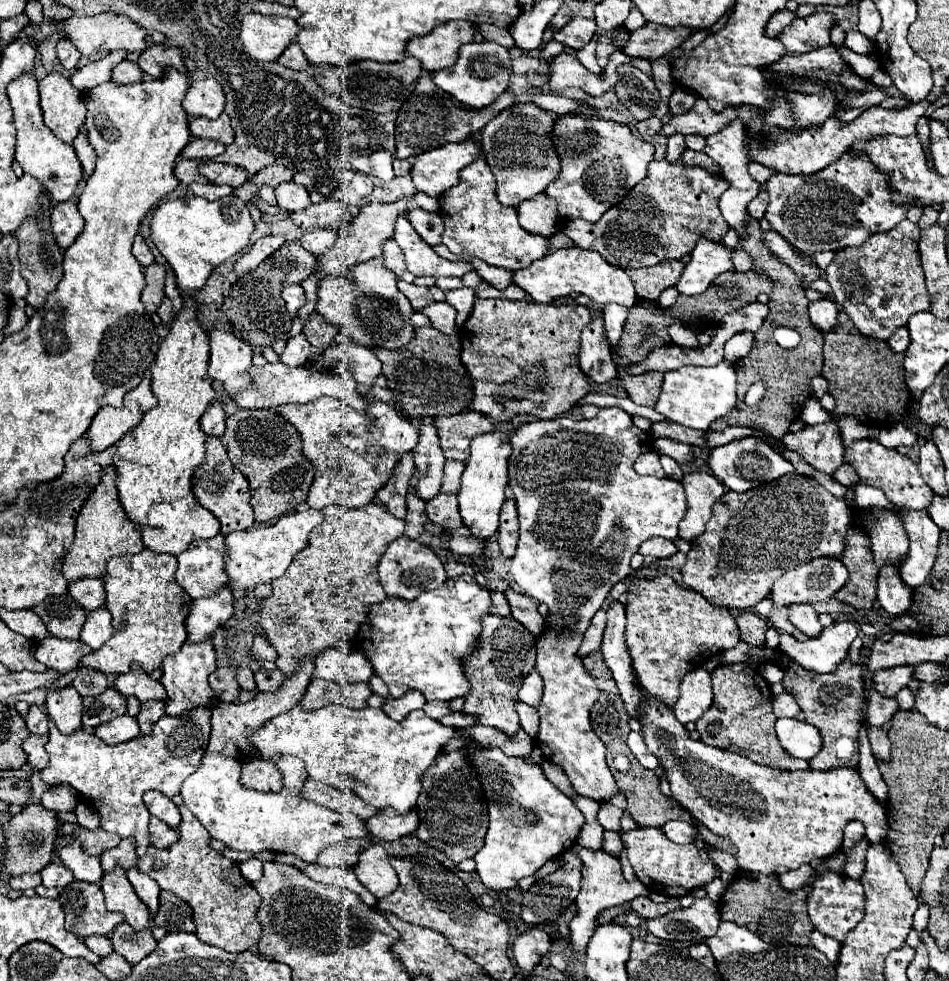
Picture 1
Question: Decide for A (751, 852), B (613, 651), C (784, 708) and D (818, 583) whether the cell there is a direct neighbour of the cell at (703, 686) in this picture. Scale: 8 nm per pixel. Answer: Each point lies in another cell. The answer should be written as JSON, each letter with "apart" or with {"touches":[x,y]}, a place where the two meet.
{"A":{"touches":[676,717]},"B":"apart","C":"apart","D":"apart"}

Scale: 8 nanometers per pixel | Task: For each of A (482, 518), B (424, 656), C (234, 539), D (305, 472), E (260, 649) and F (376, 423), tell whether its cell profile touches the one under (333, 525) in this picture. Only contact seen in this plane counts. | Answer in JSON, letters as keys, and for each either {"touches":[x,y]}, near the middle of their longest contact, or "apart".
{"A":"apart","B":{"touches":[366,613]},"C":{"touches":[302,548]},"D":"apart","E":{"touches":[272,647]},"F":{"touches":[346,507]}}

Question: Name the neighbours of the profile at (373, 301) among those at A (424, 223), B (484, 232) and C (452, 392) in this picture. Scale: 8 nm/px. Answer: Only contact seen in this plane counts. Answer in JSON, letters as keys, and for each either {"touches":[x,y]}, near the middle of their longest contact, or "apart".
{"A":"apart","B":"apart","C":{"touches":[396,348]}}

